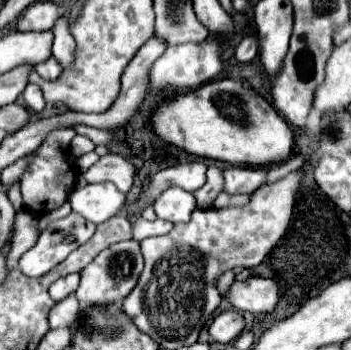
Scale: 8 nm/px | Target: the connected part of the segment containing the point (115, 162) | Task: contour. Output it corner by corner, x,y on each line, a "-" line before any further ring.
115,153
101,157
89,171
83,173
87,183
111,181
123,193
127,193
131,189
133,175
135,175
135,167
127,159
123,159
121,155
115,155

